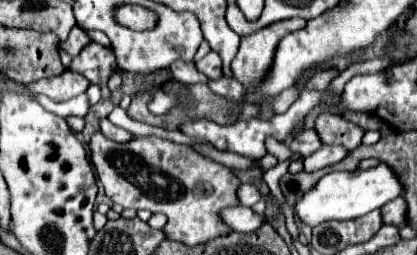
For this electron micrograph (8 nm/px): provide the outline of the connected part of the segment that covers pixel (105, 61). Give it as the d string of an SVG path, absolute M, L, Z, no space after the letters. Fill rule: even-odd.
M89 43L81 49L81 53L73 59L71 71L81 73L83 77L89 79L89 83L99 85L103 91L103 97L109 97L109 87L107 81L109 77L115 73L115 65L113 65L113 49L111 47L103 47L99 43Z

